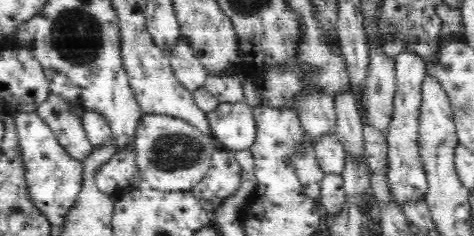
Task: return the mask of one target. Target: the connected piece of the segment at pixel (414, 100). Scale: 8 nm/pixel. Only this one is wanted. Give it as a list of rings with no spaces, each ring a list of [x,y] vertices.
[[[412,43],[404,45],[398,54],[395,54],[396,64],[395,73],[398,85],[398,93],[394,98],[394,114],[392,116],[392,122],[390,122],[390,128],[387,136],[388,141],[388,162],[390,163],[390,184],[392,190],[395,192],[397,200],[401,204],[408,202],[410,197],[418,197],[427,194],[427,178],[419,155],[419,108],[422,102],[422,84],[426,80],[427,76],[427,62],[425,57],[416,53]]]

